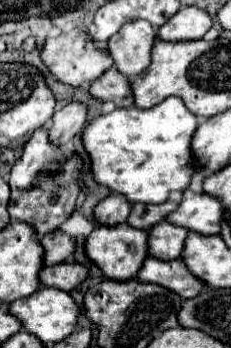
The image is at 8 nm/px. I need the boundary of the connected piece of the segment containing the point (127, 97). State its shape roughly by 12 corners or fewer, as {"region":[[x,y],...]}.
{"region":[[116,68],[90,84],[90,94],[132,108],[130,80]]}

